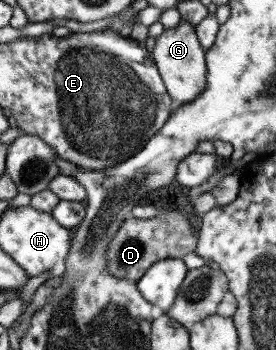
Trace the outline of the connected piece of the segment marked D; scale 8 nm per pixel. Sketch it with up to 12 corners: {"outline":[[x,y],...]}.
{"outline":[[180,210],[129,218],[107,250],[107,269],[137,281],[166,258],[195,251]]}

